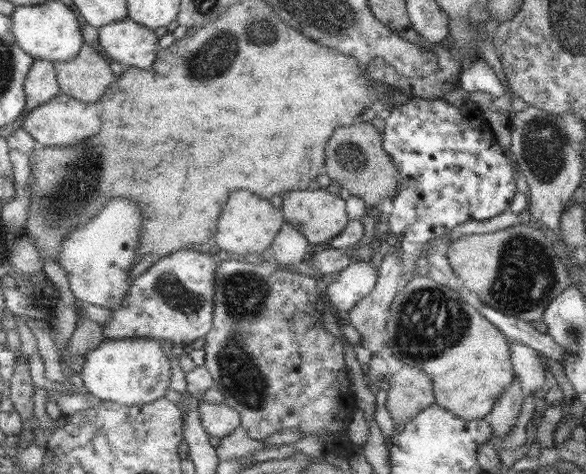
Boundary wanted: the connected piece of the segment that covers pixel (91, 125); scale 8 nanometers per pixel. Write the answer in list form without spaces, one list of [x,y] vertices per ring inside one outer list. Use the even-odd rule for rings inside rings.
[[[62,92],[49,103],[35,108],[26,117],[23,127],[46,147],[64,147],[76,145],[90,136],[96,136],[102,128],[102,118],[95,103],[87,103]]]

